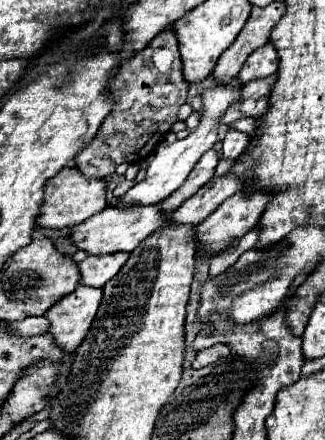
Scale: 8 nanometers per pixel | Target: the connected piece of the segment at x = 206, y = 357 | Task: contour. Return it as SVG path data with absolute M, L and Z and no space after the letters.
M215 344L215 346L211 346L211 348L201 350L201 352L195 356L193 368L203 368L203 366L207 366L207 364L211 364L211 362L223 358L223 356L229 356L229 354L231 354L231 350L229 350L227 344Z

